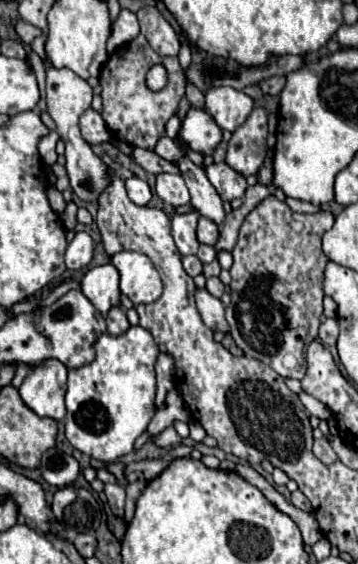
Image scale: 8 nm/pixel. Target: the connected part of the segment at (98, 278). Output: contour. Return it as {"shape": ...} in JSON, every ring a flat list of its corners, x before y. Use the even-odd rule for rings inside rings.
{"shape":[[102,264,90,268,80,288,84,296,102,312,106,314,112,306,120,304,120,290,118,290,118,270,112,264]]}

